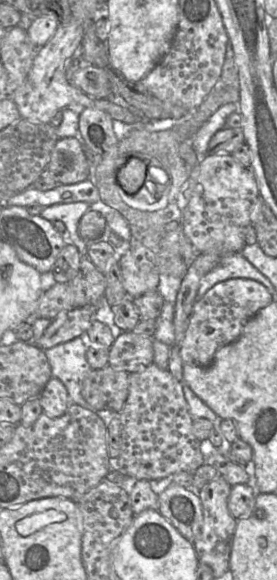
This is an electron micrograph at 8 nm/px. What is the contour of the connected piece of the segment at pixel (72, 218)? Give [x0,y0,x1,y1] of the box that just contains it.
[41,202,90,255]

